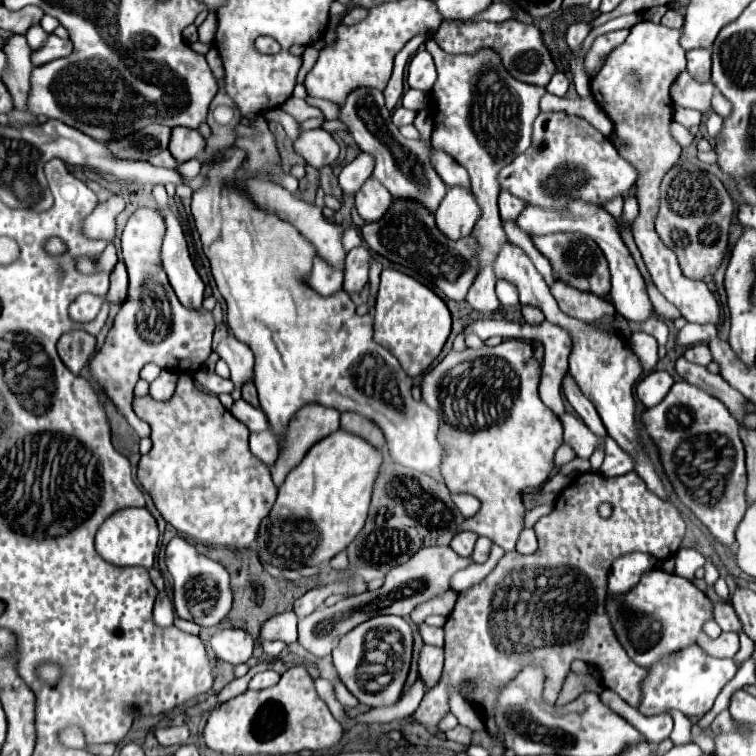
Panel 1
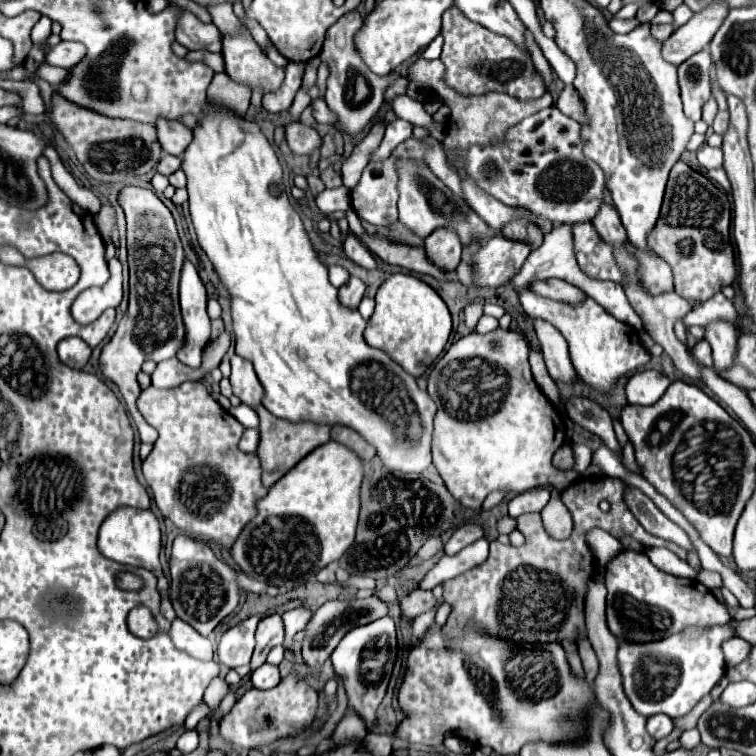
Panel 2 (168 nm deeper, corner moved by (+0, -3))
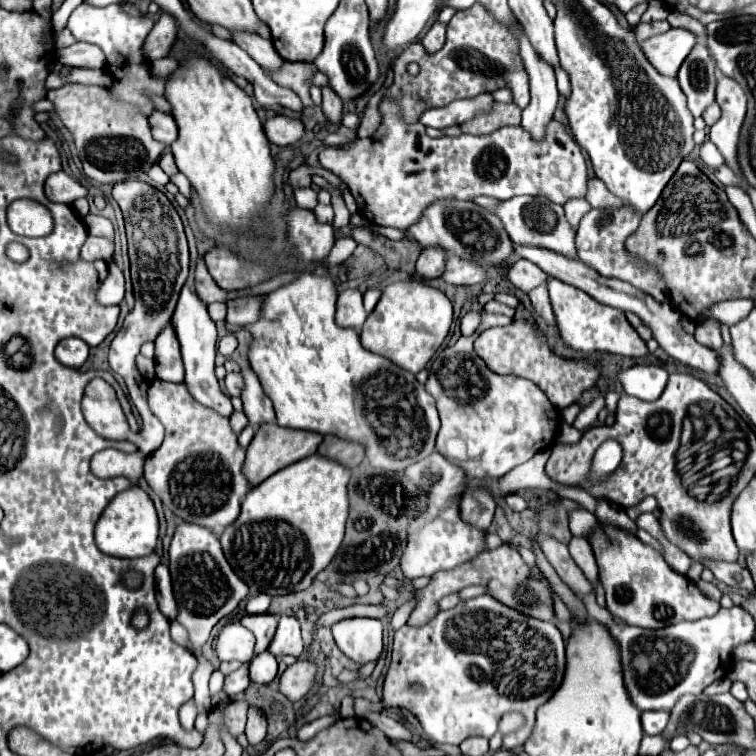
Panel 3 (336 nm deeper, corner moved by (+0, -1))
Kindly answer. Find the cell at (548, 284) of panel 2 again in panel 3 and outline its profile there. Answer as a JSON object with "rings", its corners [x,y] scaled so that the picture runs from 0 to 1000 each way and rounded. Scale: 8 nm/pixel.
{"rings":[[[683,344],[672,360],[672,369],[685,382],[698,389],[708,380],[725,373],[725,362],[720,362],[709,349],[698,344]]]}

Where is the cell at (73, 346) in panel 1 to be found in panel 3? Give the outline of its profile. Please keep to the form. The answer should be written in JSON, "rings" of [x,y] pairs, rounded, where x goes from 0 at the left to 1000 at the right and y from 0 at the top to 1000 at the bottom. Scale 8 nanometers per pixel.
{"rings":[[[95,444],[95,447],[77,452],[74,474],[79,481],[85,481],[90,487],[106,487],[116,474],[116,463],[119,463],[119,458],[111,450]]]}

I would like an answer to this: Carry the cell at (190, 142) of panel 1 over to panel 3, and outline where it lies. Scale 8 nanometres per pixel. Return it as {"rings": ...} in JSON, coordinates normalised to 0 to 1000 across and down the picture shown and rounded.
{"rings":[[[206,146],[206,151],[201,151],[196,156],[196,161],[198,161],[198,169],[201,169],[201,180],[209,188],[217,188],[220,193],[225,193],[235,183],[235,167],[233,167],[233,161],[225,151]]]}

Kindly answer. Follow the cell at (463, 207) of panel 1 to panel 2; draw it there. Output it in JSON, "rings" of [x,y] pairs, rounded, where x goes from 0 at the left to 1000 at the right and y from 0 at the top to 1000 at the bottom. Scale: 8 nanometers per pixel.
{"rings":[[[579,302],[561,317],[563,341],[577,349],[579,354],[587,354],[587,360],[601,360],[608,349],[611,323],[603,307],[595,302]]]}

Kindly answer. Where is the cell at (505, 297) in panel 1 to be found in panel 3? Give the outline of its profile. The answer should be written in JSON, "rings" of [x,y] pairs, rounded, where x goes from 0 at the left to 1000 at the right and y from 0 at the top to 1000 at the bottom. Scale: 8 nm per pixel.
{"rings":[[[759,262],[754,267],[746,270],[746,280],[749,280],[749,288],[751,288],[751,296],[762,304],[770,286],[780,278],[780,270],[775,267],[775,262]]]}

